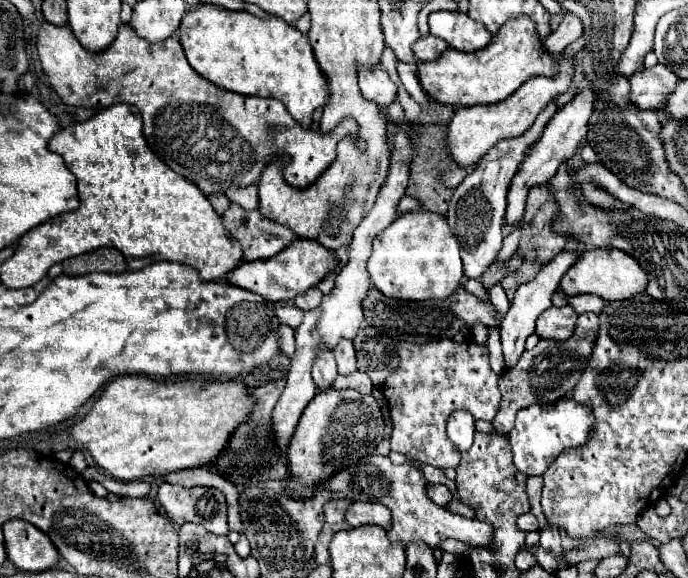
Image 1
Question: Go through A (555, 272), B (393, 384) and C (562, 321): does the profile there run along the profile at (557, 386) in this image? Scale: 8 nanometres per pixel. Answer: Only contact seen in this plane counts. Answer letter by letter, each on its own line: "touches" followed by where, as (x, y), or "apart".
A: touches (516, 360)
B: touches (500, 398)
C: touches (573, 329)

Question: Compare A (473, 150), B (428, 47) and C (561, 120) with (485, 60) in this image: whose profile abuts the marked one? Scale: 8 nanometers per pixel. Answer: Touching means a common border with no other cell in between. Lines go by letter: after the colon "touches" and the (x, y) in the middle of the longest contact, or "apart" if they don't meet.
A: touches (517, 89)
B: touches (437, 57)
C: apart

